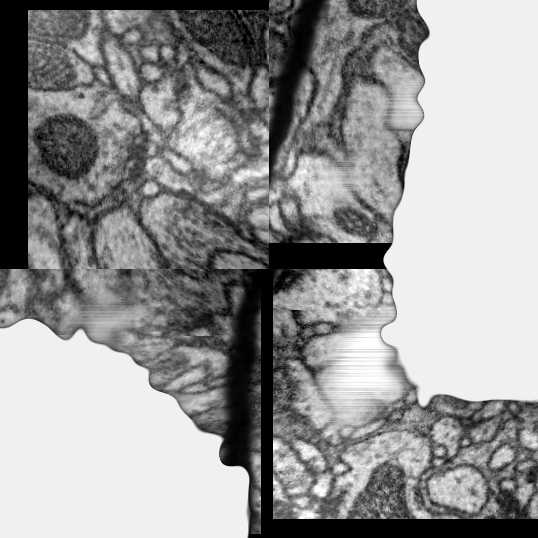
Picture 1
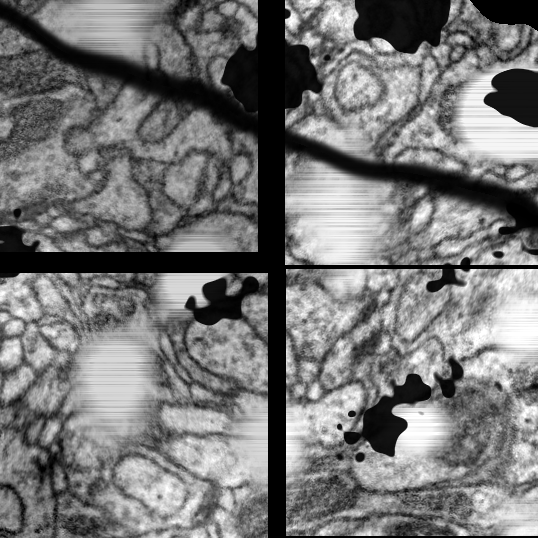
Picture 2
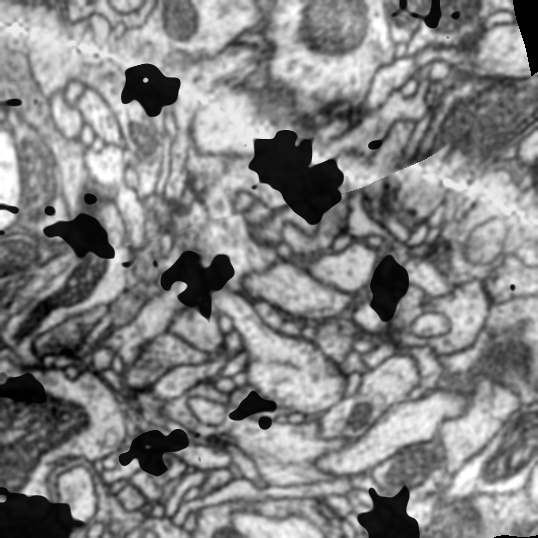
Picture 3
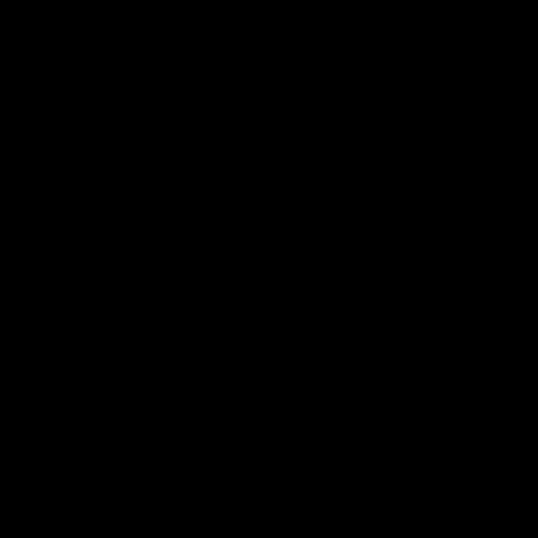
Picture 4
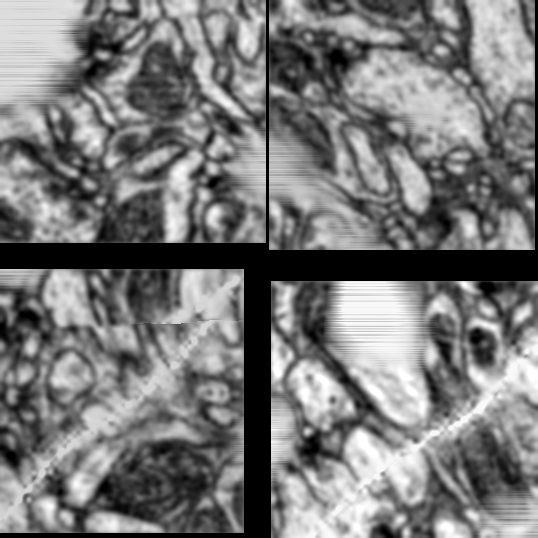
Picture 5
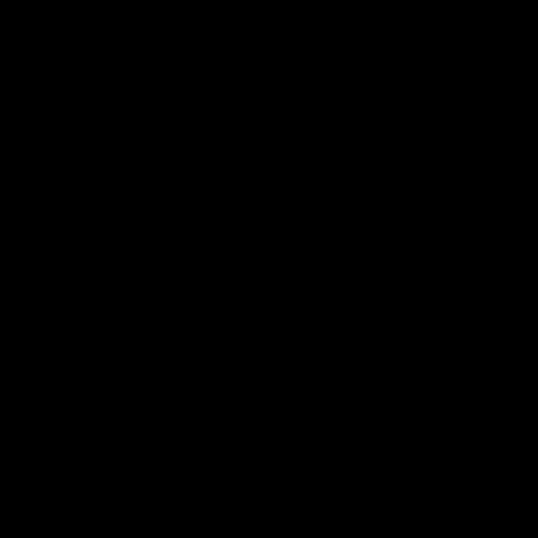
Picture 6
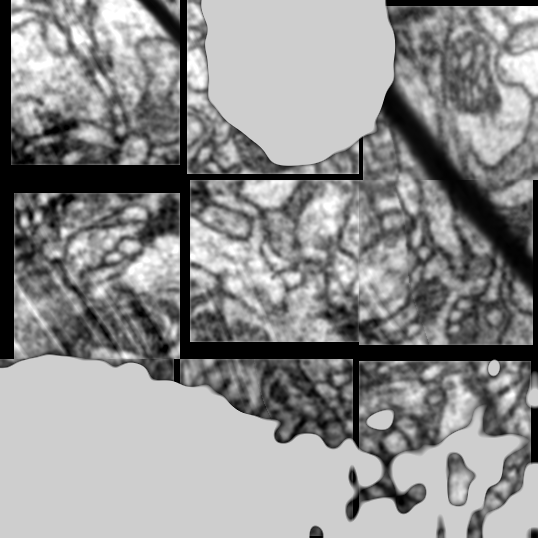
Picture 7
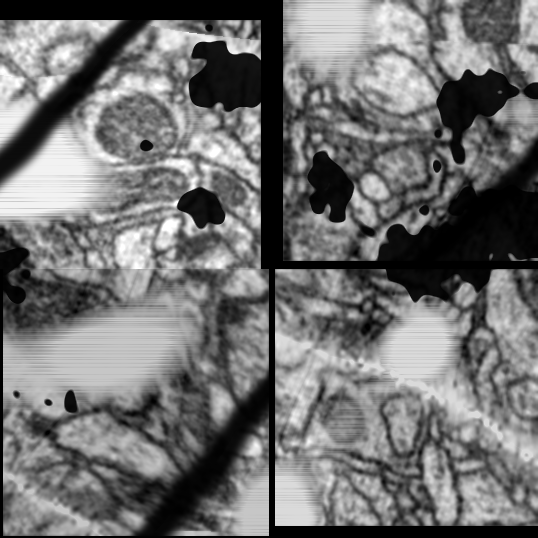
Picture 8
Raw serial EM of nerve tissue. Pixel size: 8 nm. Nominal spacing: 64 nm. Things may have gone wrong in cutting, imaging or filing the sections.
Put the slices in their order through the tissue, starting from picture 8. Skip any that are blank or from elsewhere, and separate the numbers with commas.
8, 5, 2, 7, 3, 1

